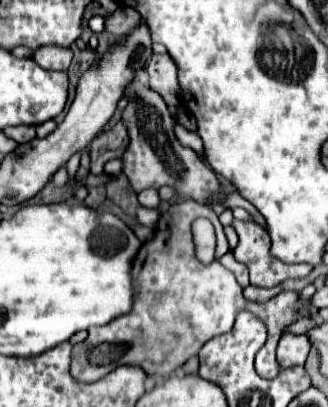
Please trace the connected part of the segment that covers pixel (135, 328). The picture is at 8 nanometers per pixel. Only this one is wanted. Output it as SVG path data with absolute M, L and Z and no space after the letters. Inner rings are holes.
M193 199L173 203L161 215L155 237L143 243L133 261L133 283L139 283L139 293L131 313L117 317L117 321L111 321L109 325L89 329L89 337L73 347L71 371L79 381L97 381L119 365L137 365L147 375L169 377L175 369L183 367L189 357L197 355L209 339L227 333L233 327L237 309L249 309L265 321L269 335L267 343L255 357L255 371L265 379L277 377L279 369L275 361L275 347L281 339L281 329L295 321L299 299L293 291L283 291L263 303L247 301L241 285L235 281L229 269L225 269L217 259L209 265L203 265L195 257L191 223L197 217L207 217L215 227L217 259L229 251L223 225L209 207Z

